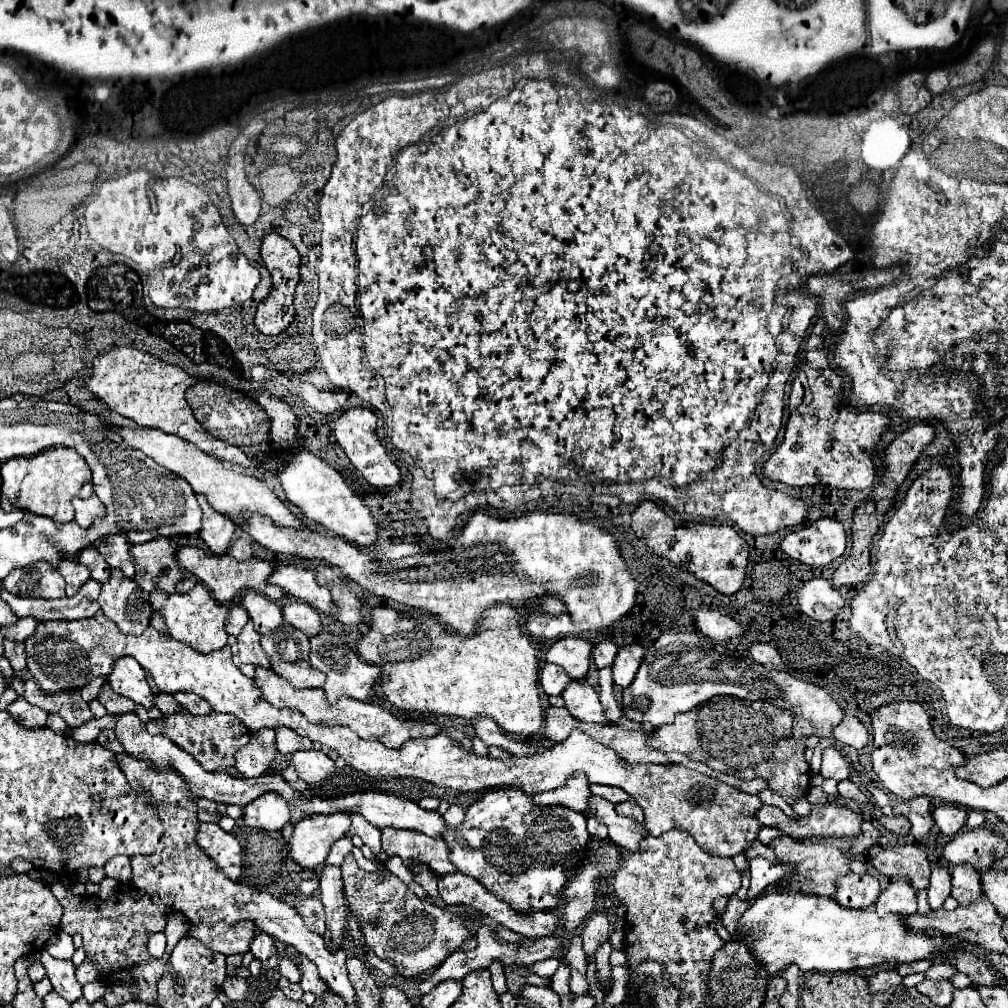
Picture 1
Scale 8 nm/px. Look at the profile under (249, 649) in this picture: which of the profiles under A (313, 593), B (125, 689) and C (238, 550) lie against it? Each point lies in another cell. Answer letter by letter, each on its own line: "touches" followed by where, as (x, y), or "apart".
A: apart
B: apart
C: apart

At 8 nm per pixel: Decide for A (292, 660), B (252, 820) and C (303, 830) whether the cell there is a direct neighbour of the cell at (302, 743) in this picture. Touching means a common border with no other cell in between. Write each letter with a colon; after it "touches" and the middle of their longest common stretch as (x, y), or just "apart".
A: apart
B: apart
C: apart

